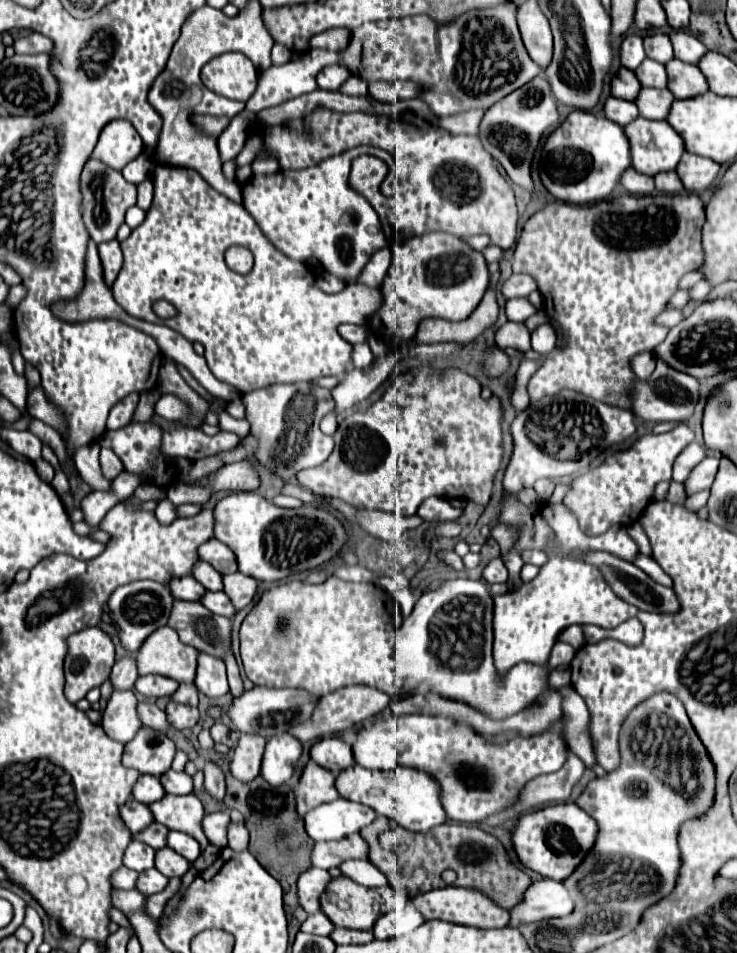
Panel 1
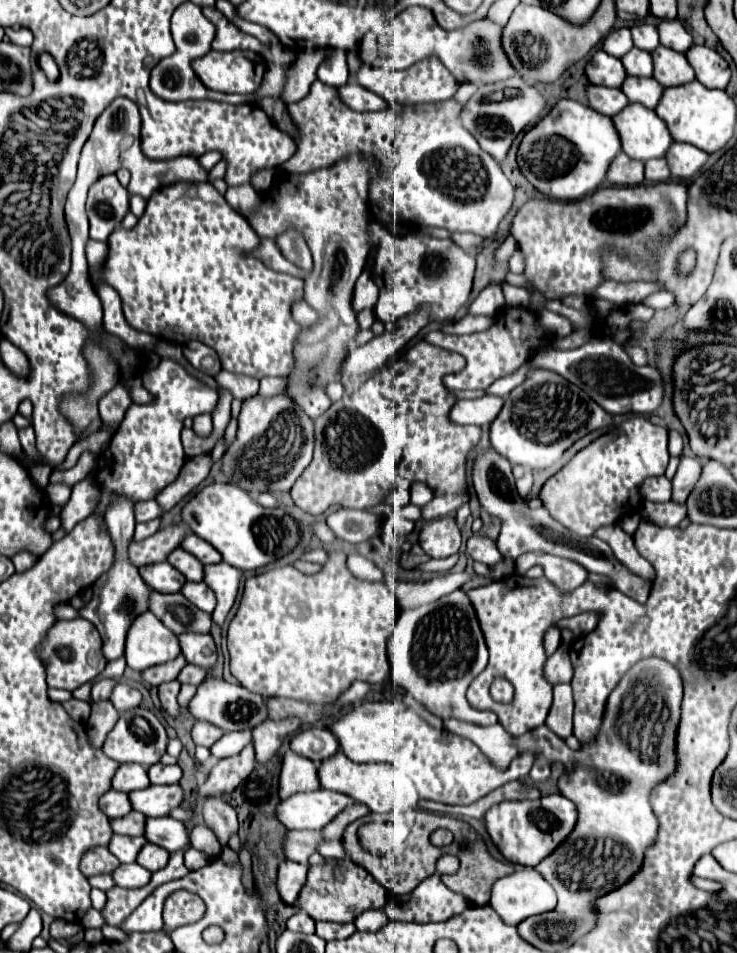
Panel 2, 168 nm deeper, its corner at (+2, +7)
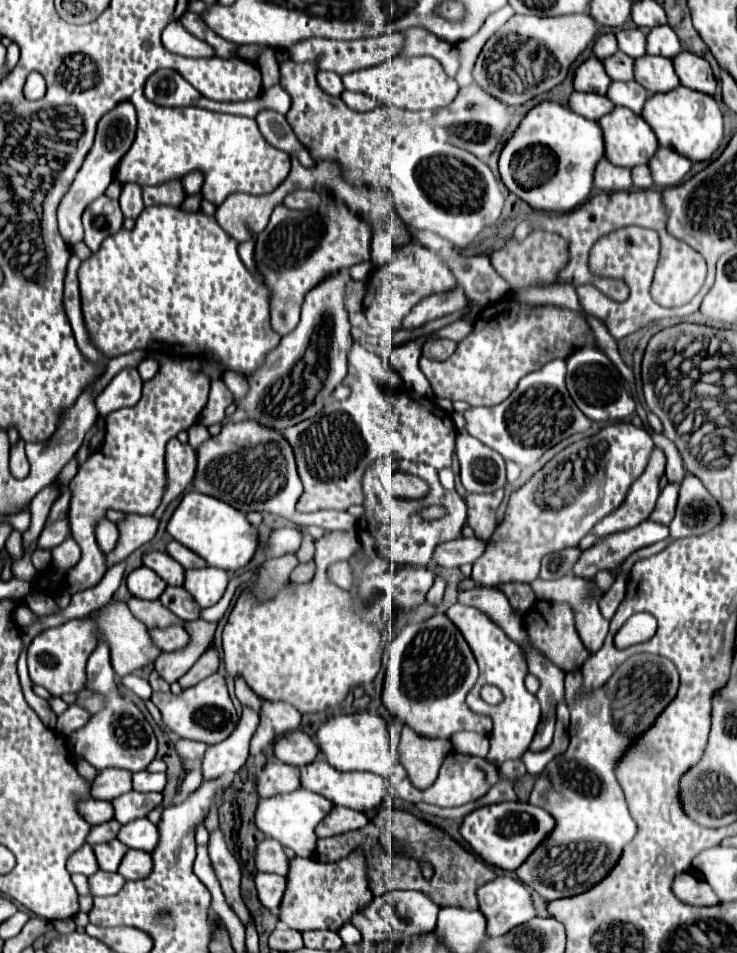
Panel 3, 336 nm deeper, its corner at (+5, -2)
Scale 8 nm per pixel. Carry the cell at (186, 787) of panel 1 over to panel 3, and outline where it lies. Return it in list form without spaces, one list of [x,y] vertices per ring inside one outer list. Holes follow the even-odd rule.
[[[138,771],[132,773],[132,789],[134,791],[162,791],[166,785],[166,773],[150,773],[150,771]]]

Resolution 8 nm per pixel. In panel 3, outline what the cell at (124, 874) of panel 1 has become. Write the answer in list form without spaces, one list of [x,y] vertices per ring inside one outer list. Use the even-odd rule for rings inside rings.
[[[84,845],[82,849],[78,849],[78,853],[72,853],[66,867],[70,873],[82,873],[86,877],[94,875],[98,871],[98,865],[96,865],[96,857],[94,857],[92,847]]]

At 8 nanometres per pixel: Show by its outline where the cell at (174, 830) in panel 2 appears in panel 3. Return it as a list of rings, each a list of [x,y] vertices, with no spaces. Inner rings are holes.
[[[146,817],[130,821],[130,825],[122,825],[122,829],[118,831],[118,841],[122,841],[130,849],[150,853],[158,845],[158,829]]]

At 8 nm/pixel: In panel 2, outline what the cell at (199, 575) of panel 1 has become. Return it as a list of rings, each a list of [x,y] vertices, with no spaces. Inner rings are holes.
[[[177,548],[169,554],[167,558],[169,564],[173,564],[187,580],[191,582],[203,582],[203,564],[189,552],[185,552],[183,548]]]

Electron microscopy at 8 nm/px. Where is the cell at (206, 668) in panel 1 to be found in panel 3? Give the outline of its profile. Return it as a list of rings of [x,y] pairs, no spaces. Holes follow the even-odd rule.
[[[172,625],[166,629],[148,629],[148,633],[160,651],[178,651],[178,649],[186,647],[186,643],[190,639],[188,633],[184,631],[184,627],[180,627],[180,625]]]

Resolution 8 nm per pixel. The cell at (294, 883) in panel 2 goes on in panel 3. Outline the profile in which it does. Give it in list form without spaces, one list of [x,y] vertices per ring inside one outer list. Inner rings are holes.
[[[258,873],[254,877],[258,899],[266,909],[270,909],[274,915],[278,915],[278,907],[286,889],[286,879],[280,875],[270,875],[270,873]]]

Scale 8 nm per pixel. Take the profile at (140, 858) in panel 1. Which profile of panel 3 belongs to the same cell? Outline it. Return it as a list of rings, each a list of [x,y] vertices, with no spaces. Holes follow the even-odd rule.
[[[114,839],[114,841],[108,841],[108,843],[94,845],[92,849],[94,849],[96,861],[98,861],[98,869],[102,869],[102,871],[116,871],[128,847],[122,845],[118,839]]]

